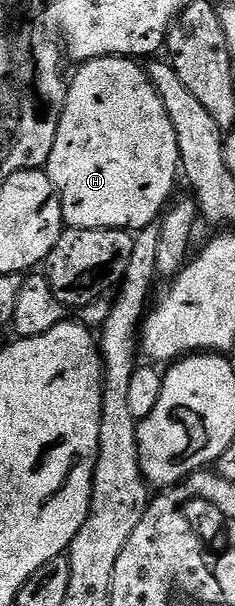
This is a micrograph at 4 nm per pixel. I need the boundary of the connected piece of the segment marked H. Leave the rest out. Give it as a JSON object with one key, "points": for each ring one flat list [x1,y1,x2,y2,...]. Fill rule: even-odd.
{"points":[[110,57,108,59,87,59,80,64,81,67,74,73,63,95,63,106,59,112,59,129,55,133,55,145,47,164,49,179,57,190,61,199,62,217,70,228,82,231,127,231,136,233,146,227,154,226,158,221,157,214,166,210,165,202,173,191,173,182,179,179,179,164,181,154,177,144,177,134,171,125,171,117,167,117,167,109,159,97,157,90,148,77,146,68,140,67,140,62,129,57]]}

